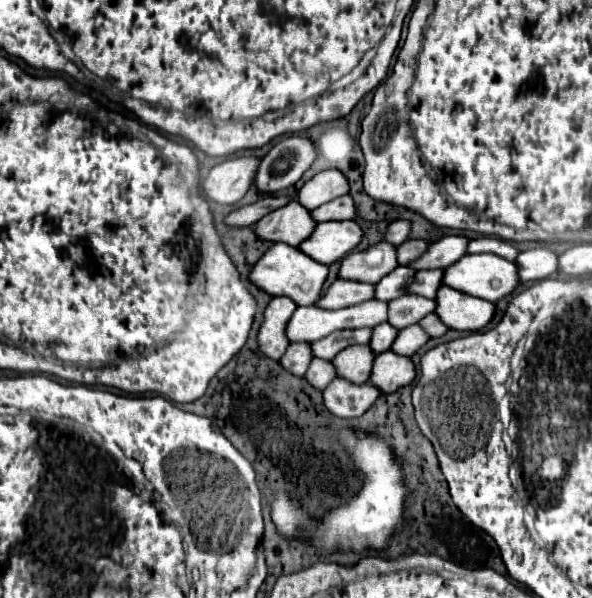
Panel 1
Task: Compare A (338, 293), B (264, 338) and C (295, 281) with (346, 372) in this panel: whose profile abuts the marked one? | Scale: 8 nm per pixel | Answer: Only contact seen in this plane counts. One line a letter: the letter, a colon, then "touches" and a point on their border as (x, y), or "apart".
A: apart
B: apart
C: apart

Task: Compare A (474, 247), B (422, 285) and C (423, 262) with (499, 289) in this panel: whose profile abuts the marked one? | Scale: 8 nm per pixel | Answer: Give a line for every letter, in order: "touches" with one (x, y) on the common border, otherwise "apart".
A: touches (491, 253)
B: touches (442, 277)
C: touches (455, 262)

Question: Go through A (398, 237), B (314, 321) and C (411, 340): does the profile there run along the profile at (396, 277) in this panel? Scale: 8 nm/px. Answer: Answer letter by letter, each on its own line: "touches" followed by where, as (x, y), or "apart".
A: apart
B: touches (380, 300)
C: apart

